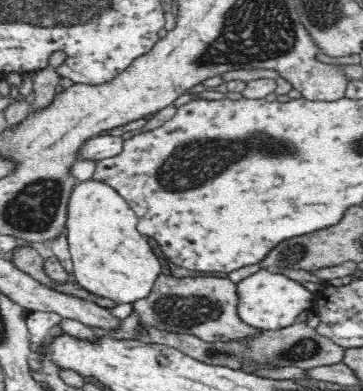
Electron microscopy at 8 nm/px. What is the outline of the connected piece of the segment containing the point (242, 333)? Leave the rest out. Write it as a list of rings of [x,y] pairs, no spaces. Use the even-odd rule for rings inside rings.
[[[160,274],[152,292],[143,299],[134,301],[133,310],[139,322],[158,330],[194,335],[204,342],[238,341],[247,345],[250,339],[261,335],[263,328],[253,328],[239,317],[237,284],[228,276],[195,275],[175,278]]]

